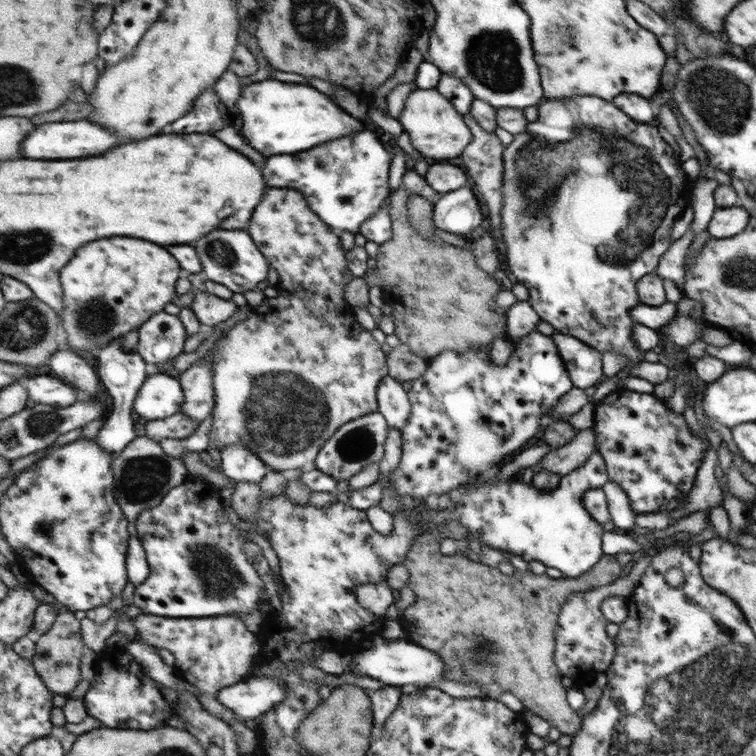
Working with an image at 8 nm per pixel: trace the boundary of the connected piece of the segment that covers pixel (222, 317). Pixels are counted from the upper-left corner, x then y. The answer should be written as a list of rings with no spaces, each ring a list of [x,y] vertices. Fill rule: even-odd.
[[[205,291],[195,293],[191,307],[203,326],[209,329],[229,320],[238,310],[238,306],[232,300],[219,298]]]

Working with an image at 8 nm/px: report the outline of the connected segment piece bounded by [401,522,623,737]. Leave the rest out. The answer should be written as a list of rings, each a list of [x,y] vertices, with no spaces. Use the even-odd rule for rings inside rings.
[[[450,522],[450,525],[446,526],[446,529],[442,530],[442,534],[439,537],[432,537],[430,534],[421,532],[419,538],[415,538],[415,542],[411,541],[411,554],[407,554],[407,557],[402,560],[401,564],[405,566],[406,570],[409,571],[408,581],[406,586],[409,587],[413,592],[413,601],[403,608],[402,615],[403,620],[407,622],[407,636],[408,641],[421,646],[421,648],[429,649],[437,656],[441,657],[444,662],[444,680],[454,680],[455,682],[475,682],[480,686],[481,696],[487,698],[499,698],[503,693],[511,693],[531,714],[540,716],[543,720],[546,720],[550,726],[554,726],[560,734],[567,734],[570,737],[578,732],[582,728],[583,715],[578,713],[570,706],[567,693],[569,692],[567,686],[563,686],[563,675],[559,672],[558,667],[555,663],[555,630],[557,628],[557,618],[561,613],[560,608],[567,602],[567,596],[571,593],[577,593],[581,591],[589,590],[594,586],[606,585],[609,583],[615,583],[616,578],[623,576],[621,571],[621,565],[615,561],[613,555],[603,555],[601,561],[597,565],[594,565],[589,572],[582,574],[581,577],[577,578],[559,578],[553,579],[542,573],[535,575],[529,571],[519,571],[514,569],[510,575],[504,575],[502,571],[497,570],[497,567],[491,567],[481,562],[475,562],[469,560],[466,554],[454,554],[454,555],[443,555],[439,553],[439,539],[440,538],[452,538],[457,536],[465,537],[468,535],[468,530],[460,525],[460,522]]]

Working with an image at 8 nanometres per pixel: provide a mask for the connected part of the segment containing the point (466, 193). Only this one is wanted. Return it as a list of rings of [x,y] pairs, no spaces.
[[[467,186],[442,193],[432,204],[432,221],[435,228],[451,234],[467,236],[479,227],[480,203],[473,188]]]

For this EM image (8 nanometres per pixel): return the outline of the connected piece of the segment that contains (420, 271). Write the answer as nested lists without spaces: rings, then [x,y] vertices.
[[[401,187],[391,191],[391,198],[387,205],[392,235],[387,242],[378,245],[378,253],[374,257],[375,267],[367,268],[362,279],[369,287],[380,287],[384,303],[399,304],[407,309],[408,313],[405,316],[393,316],[394,335],[400,343],[407,344],[407,350],[411,350],[411,354],[415,354],[417,358],[433,360],[445,350],[457,354],[465,354],[469,350],[485,350],[485,344],[489,344],[497,334],[505,330],[503,328],[505,316],[493,302],[493,296],[497,294],[499,286],[477,265],[469,246],[461,250],[444,243],[437,237],[419,235],[413,230],[406,221],[405,200],[408,193]]]

